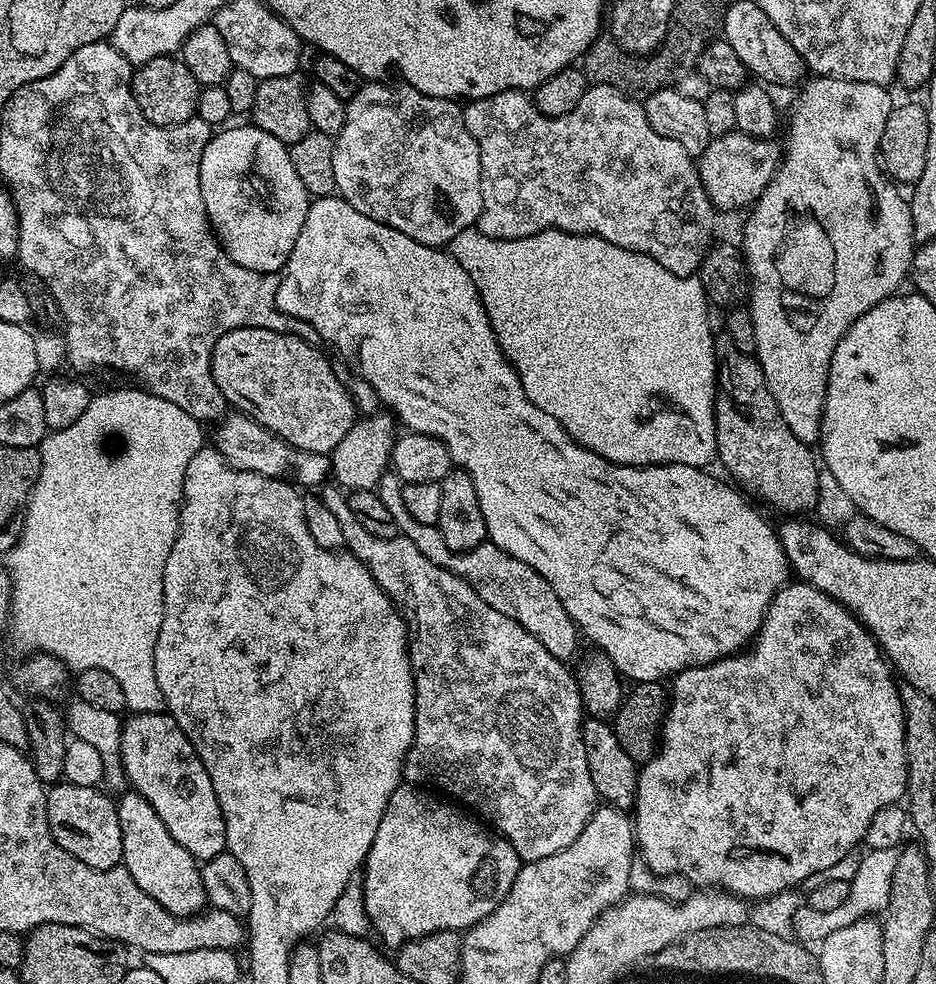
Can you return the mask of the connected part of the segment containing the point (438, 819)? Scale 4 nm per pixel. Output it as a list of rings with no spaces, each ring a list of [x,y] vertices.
[[[407,782],[396,787],[394,794],[390,794],[382,822],[378,822],[378,834],[374,834],[368,859],[362,865],[366,914],[374,932],[380,935],[379,943],[389,944],[392,950],[399,949],[407,940],[417,940],[435,932],[472,928],[504,901],[506,894],[510,894],[510,886],[514,886],[514,878],[520,873],[522,861],[506,837],[497,835],[463,807],[431,794],[436,795]]]

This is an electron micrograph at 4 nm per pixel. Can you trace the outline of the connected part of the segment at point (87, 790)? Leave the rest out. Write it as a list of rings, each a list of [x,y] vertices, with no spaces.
[[[57,782],[47,789],[48,794],[48,825],[53,838],[78,862],[86,862],[94,870],[110,870],[123,861],[122,854],[122,826],[118,826],[118,810],[116,800],[107,791],[99,787],[78,786],[67,782]]]

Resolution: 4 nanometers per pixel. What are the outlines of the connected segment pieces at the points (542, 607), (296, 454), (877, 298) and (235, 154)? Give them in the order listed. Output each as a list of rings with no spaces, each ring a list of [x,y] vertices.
[[[401,511],[396,518],[396,526],[399,535],[410,538],[414,546],[418,546],[421,554],[426,554],[430,562],[434,562],[443,568],[449,568],[455,576],[461,576],[464,581],[471,586],[486,602],[486,606],[494,606],[498,614],[506,614],[506,618],[514,618],[527,632],[534,634],[554,658],[568,662],[571,656],[576,652],[576,636],[578,629],[573,624],[570,614],[566,614],[566,606],[550,590],[550,582],[542,578],[526,562],[520,562],[510,554],[506,554],[501,548],[485,542],[474,546],[474,550],[469,552],[452,552],[450,546],[446,546],[446,538],[442,538],[439,528],[435,524],[418,522],[409,512]]]
[[[232,412],[225,415],[216,427],[218,428],[214,436],[214,446],[234,469],[260,473],[266,477],[274,477],[276,480],[286,480],[299,487],[317,486],[318,488],[331,477],[332,461],[327,453],[298,450],[281,436],[261,426],[251,416]]]
[[[813,75],[811,78],[803,81],[800,92],[800,113],[793,118],[788,124],[788,145],[785,143],[782,148],[782,159],[779,168],[776,169],[776,177],[766,186],[766,190],[762,190],[762,194],[757,198],[755,204],[751,205],[750,211],[747,213],[748,221],[744,224],[744,244],[742,243],[742,255],[744,263],[748,265],[748,274],[750,277],[750,311],[752,314],[752,325],[754,326],[754,342],[756,343],[756,351],[754,353],[756,360],[762,366],[762,374],[766,378],[766,386],[770,386],[770,394],[774,394],[774,402],[778,402],[778,406],[782,410],[782,418],[786,418],[786,426],[790,426],[790,430],[794,430],[794,438],[798,438],[804,444],[809,446],[815,445],[820,438],[820,423],[822,422],[822,414],[824,413],[824,403],[826,402],[826,386],[828,385],[828,371],[830,370],[830,362],[834,358],[834,350],[838,346],[838,342],[846,334],[846,330],[850,330],[850,326],[854,322],[858,322],[858,318],[862,318],[862,314],[866,314],[866,310],[870,310],[874,306],[878,306],[878,302],[882,302],[888,296],[897,295],[901,291],[900,283],[909,279],[912,270],[912,254],[914,251],[914,241],[912,239],[912,205],[906,199],[899,187],[882,171],[882,165],[878,159],[880,150],[880,139],[882,138],[882,130],[886,130],[886,118],[890,118],[894,107],[894,99],[888,93],[889,89],[883,84],[875,84],[874,82],[854,82],[853,80],[843,80],[842,78],[830,78],[829,76]]]
[[[255,126],[232,127],[217,131],[202,150],[200,181],[208,221],[225,254],[238,266],[279,273],[298,242],[310,197],[294,170],[289,145]]]

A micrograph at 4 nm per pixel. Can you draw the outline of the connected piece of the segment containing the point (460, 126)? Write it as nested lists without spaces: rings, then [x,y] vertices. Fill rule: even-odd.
[[[389,82],[361,83],[358,94],[350,98],[344,105],[346,122],[342,130],[334,137],[334,182],[336,192],[344,197],[358,214],[366,214],[366,218],[374,218],[374,222],[382,222],[394,230],[402,230],[406,238],[414,238],[414,242],[422,242],[431,248],[444,248],[451,245],[452,239],[462,234],[467,228],[473,227],[482,214],[482,166],[480,165],[480,151],[478,142],[474,142],[474,134],[466,130],[464,113],[461,105],[455,100],[434,98],[430,94],[422,94],[422,90],[414,90],[414,86],[403,82],[388,84]]]

